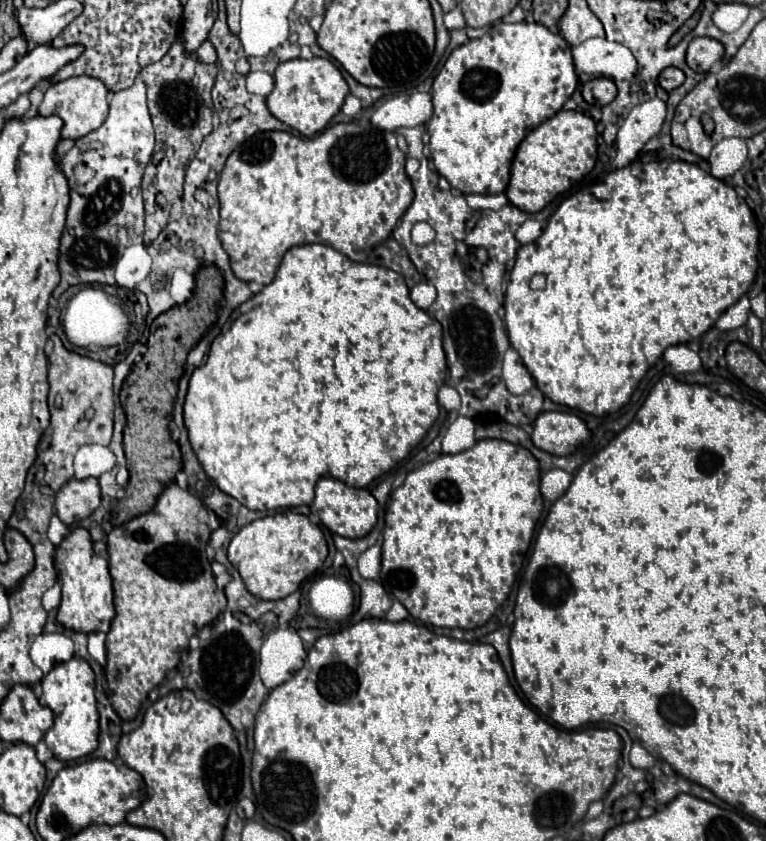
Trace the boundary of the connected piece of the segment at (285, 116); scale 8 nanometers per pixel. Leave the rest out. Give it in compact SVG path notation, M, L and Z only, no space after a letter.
M296 58L282 62L276 68L274 78L276 86L272 94L266 98L270 112L304 136L314 136L320 130L324 130L326 124L340 112L344 98L350 92L342 72L326 58L312 58L312 60Z

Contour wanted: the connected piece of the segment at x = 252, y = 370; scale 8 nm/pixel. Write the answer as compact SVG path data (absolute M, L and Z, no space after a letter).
M328 244L294 246L282 258L274 282L264 286L262 292L254 294L231 315L228 330L218 334L210 346L208 362L198 366L190 378L184 401L184 425L208 478L212 478L222 492L230 494L250 510L276 510L310 504L314 500L314 484L326 474L344 480L352 488L366 488L372 480L381 478L406 458L440 414L436 394L444 384L442 372L446 372L440 322L410 300L404 278L390 268L352 262Z

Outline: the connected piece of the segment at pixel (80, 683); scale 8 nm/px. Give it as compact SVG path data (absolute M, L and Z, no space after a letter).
M78 656L58 664L42 678L42 706L54 712L54 726L46 732L44 742L58 760L76 760L98 748L98 708L94 698L94 672L90 664Z

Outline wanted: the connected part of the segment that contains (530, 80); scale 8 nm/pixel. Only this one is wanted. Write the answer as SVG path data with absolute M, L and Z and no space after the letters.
M496 22L486 36L458 46L432 84L434 116L426 124L426 132L430 134L432 162L438 174L466 196L502 194L510 182L510 166L518 144L532 128L562 110L564 102L576 90L576 84L578 76L568 42L536 22Z

